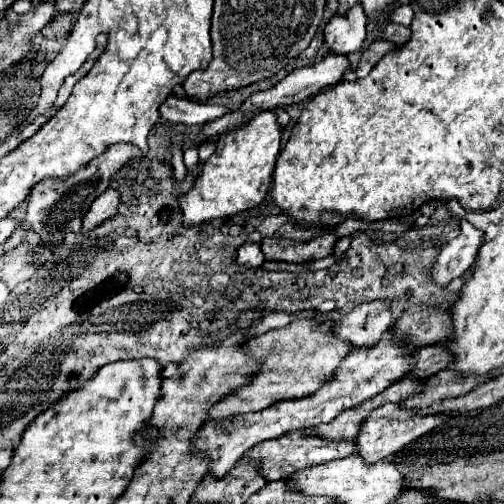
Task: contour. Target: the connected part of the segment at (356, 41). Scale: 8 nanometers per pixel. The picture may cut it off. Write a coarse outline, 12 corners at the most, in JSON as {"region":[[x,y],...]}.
{"region":[[364,11],[334,15],[324,41],[338,55],[360,51],[366,37]]}

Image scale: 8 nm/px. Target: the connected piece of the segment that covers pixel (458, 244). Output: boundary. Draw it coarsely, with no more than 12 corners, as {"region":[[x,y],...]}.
{"region":[[460,225],[460,235],[438,255],[432,277],[448,285],[472,267],[484,243],[474,225]]}

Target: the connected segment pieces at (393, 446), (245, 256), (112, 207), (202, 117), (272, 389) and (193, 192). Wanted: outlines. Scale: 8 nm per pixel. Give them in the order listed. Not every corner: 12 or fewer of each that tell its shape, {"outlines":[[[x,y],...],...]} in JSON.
{"outlines":[[[398,403],[376,407],[360,429],[358,453],[382,461],[448,417]],[[258,243],[238,249],[238,265],[258,269],[264,255]],[[106,189],[84,215],[82,233],[118,213],[118,191]],[[176,93],[160,105],[160,117],[202,125],[222,117],[222,105],[198,103]],[[296,319],[252,337],[252,385],[210,417],[316,393],[354,349],[332,327]],[[262,111],[222,135],[178,199],[196,225],[258,207],[282,127]]]}

